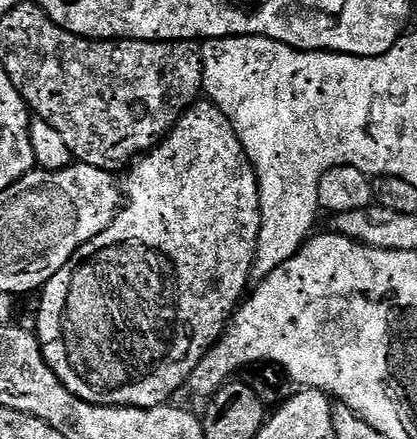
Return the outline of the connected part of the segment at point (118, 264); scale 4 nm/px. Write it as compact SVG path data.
M207 99L197 100L196 104L193 105L192 108L181 117L179 123L172 128L171 133L169 133L155 149L150 150L149 153L139 158L139 160L127 170L127 173L128 189L126 185L126 207L121 208L106 231L102 231L94 239L90 239L90 243L86 243L82 246L82 248L68 260L66 267L62 267L62 271L55 273L54 276L46 282L42 292L39 294L39 297L41 296L40 310L36 313L34 332L36 340L40 342L40 350L46 359L46 363L58 375L60 382L74 395L78 395L78 399L82 399L86 403L94 403L95 405L133 405L139 409L149 409L150 407L158 407L159 405L171 402L173 400L172 396L174 396L180 388L183 390L185 386L187 386L188 379L192 376L194 367L198 367L198 363L206 356L209 349L220 340L230 318L235 314L238 306L241 304L242 298L245 296L246 290L249 288L250 282L252 281L252 264L256 258L256 248L258 247L258 231L262 227L262 215L260 214L260 181L256 177L256 169L250 163L250 159L246 155L246 151L242 147L242 143L230 123L230 119L217 105L213 105L212 102Z

